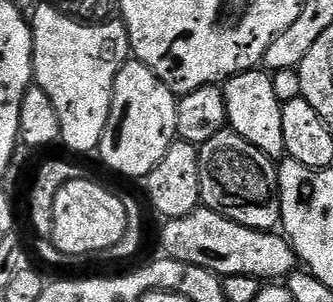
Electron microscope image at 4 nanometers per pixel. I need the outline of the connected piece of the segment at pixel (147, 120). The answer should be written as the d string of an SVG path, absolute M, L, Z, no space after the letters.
M133 58L126 61L124 67L116 74L112 110L108 114L108 126L104 138L98 144L102 160L114 172L122 176L144 178L168 154L168 146L174 143L178 127L176 114L178 100L175 92L148 66Z

